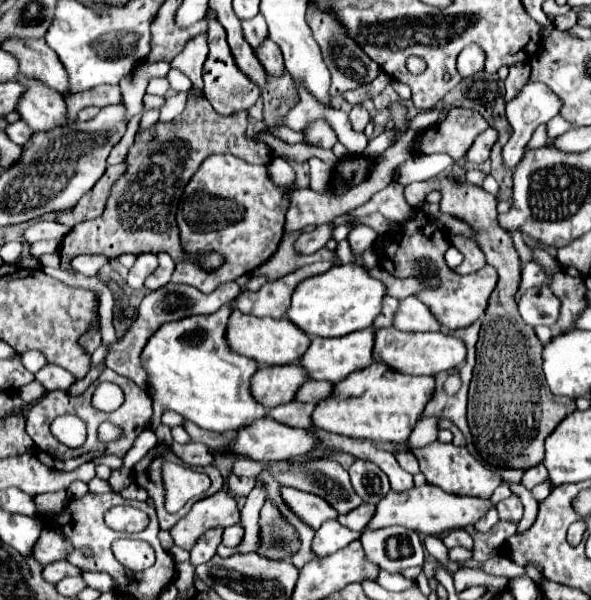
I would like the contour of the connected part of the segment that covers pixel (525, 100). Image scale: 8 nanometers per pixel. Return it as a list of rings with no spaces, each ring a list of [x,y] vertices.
[[[527,81],[515,99],[507,103],[507,121],[513,125],[513,135],[509,143],[503,147],[503,161],[507,167],[515,167],[523,153],[525,145],[531,139],[533,131],[547,123],[551,117],[559,113],[561,101],[555,93],[551,93],[543,83]]]

